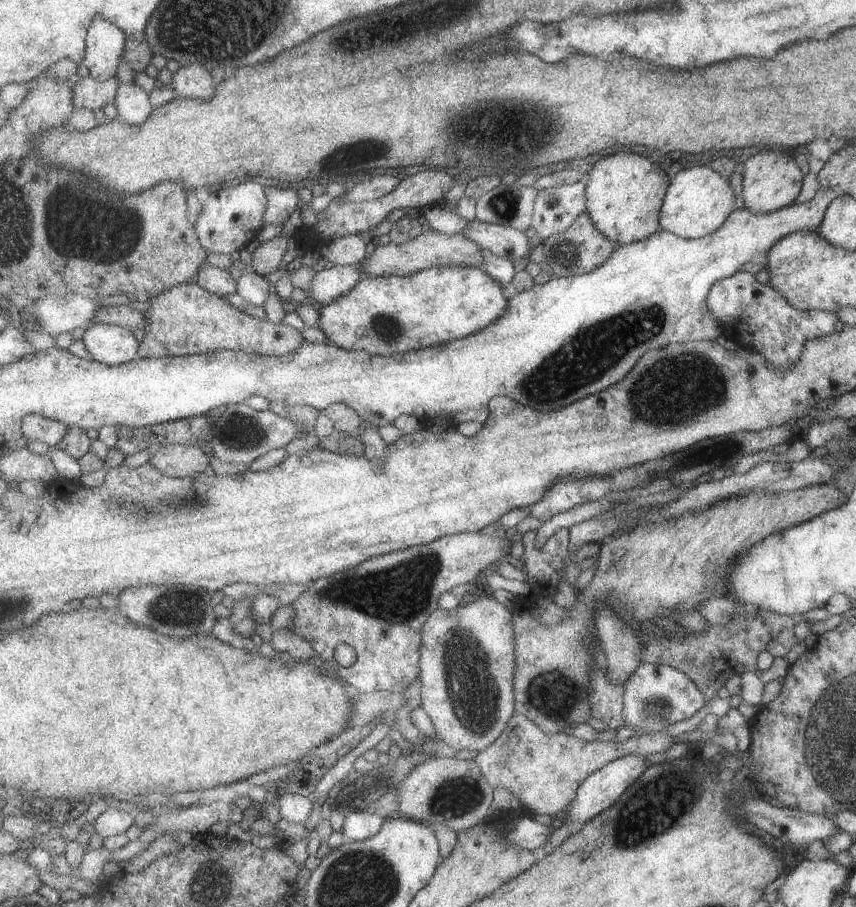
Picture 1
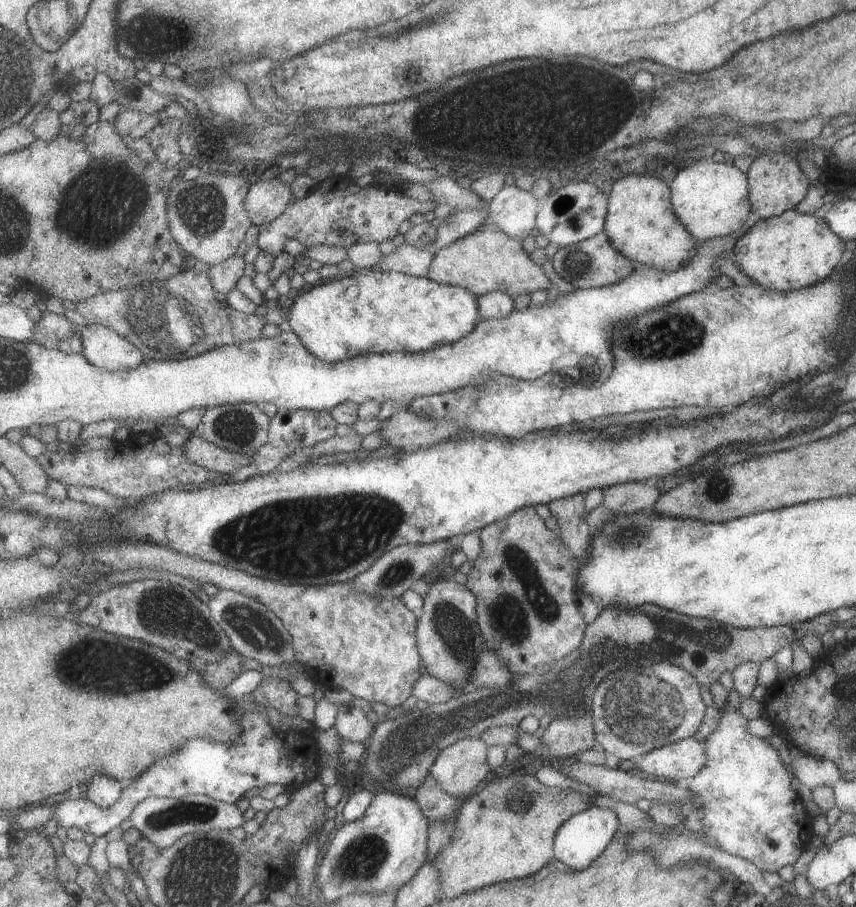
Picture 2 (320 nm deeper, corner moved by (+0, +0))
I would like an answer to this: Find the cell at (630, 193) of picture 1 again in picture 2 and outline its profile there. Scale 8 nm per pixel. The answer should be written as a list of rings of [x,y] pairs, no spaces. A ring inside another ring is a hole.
[[[649,173],[627,174],[612,184],[607,196],[603,231],[625,257],[634,264],[647,265],[658,271],[676,271],[687,264],[697,241],[674,215],[668,184]]]

